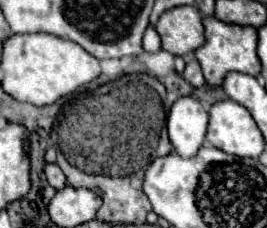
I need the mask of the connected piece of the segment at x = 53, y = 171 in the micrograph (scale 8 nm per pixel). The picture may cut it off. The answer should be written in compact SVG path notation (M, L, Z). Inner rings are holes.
M46 164L44 174L46 174L46 180L48 180L48 184L50 184L52 188L60 190L60 188L66 186L66 176L64 176L64 172L62 172L56 164Z

